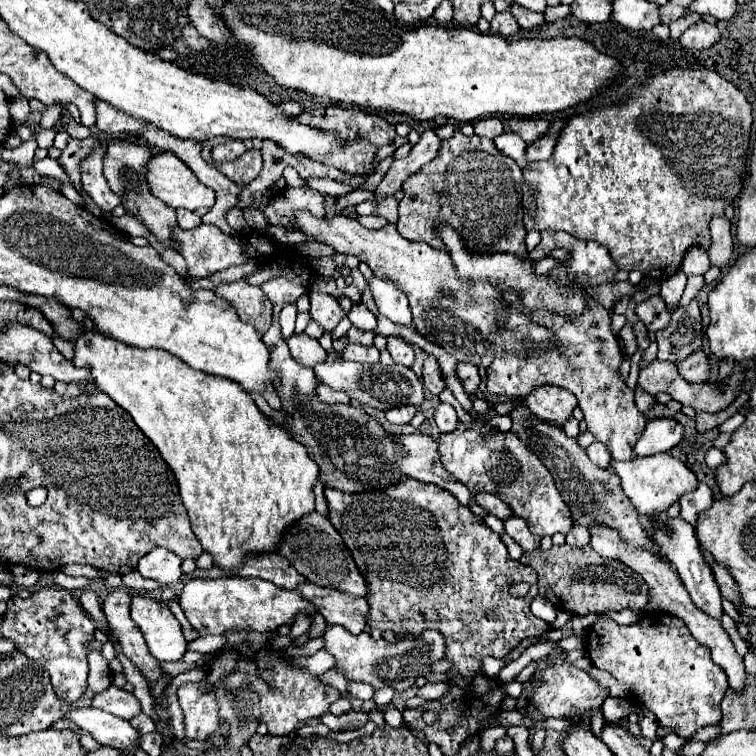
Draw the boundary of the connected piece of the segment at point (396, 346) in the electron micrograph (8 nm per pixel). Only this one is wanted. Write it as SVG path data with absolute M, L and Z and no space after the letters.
M387 338L387 350L393 358L393 362L403 364L403 366L413 366L413 346L409 342L405 342L403 338Z

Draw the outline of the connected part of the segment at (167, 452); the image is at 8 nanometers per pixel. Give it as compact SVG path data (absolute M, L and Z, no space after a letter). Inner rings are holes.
M85 332L75 342L73 362L75 366L89 366L97 388L125 408L141 432L153 440L175 474L191 528L205 552L211 552L215 566L233 570L243 566L245 556L275 552L285 530L301 516L315 512L313 486L319 474L317 464L307 456L303 444L295 442L281 426L267 422L267 416L239 384L191 370L183 360L165 350L131 348L99 332Z

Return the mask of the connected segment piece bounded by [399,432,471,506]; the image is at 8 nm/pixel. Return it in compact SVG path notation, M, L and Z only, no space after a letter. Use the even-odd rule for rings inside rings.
M419 432L401 436L401 444L407 448L407 456L399 460L399 468L405 476L421 480L421 482L431 482L441 486L443 490L451 492L463 506L469 504L471 492L467 490L465 484L457 482L441 464L439 460L439 450L437 450L437 440L431 436L423 436Z

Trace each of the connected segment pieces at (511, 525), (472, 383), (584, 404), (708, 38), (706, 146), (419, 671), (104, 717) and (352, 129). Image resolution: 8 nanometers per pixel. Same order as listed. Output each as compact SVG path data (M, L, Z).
M511 516L509 520L505 520L505 532L523 548L523 552L531 552L531 550L539 548L541 538L533 536L527 528L527 522L519 516Z
M461 362L459 364L459 370L455 370L457 372L457 378L461 380L461 384L463 384L463 388L465 388L465 392L467 394L475 394L477 392L477 388L479 388L479 372L477 372L477 366L475 364L465 364L465 362Z
M587 296L587 308L577 320L565 320L551 312L533 312L529 318L535 324L553 330L555 348L551 352L539 352L539 356L531 356L531 360L519 360L517 356L503 356L495 360L489 366L487 390L491 390L493 394L523 398L531 394L533 388L543 384L561 386L577 396L579 408L585 414L587 430L609 448L611 460L635 458L633 444L643 434L647 420L635 406L633 390L627 388L617 372L623 356L619 342L611 332L609 310Z
M697 22L681 34L679 42L683 48L689 48L689 50L705 50L705 48L711 48L719 38L721 34L715 24Z
M665 70L653 76L643 90L639 90L631 100L623 102L621 106L609 106L599 112L593 112L591 116L575 116L571 118L553 150L553 156L547 162L529 162L523 168L523 206L525 206L525 230L563 230L567 234L573 234L581 240L595 240L609 248L613 262L623 270L637 268L641 274L651 276L653 280L663 280L671 274L675 274L681 268L681 260L685 252L693 246L703 246L709 250L711 246L711 232L709 232L709 220L713 216L723 216L725 206L733 206L737 200L743 180L745 180L745 168L747 168L747 148L749 148L749 130L751 130L751 104L747 102L745 94L737 90L731 82L721 78L717 72L711 70Z
M327 626L323 638L323 650L327 650L335 658L335 668L341 670L347 680L367 682L375 690L391 686L393 690L405 692L415 686L417 676L427 676L427 666L435 660L443 660L445 642L437 630L423 632L419 638L415 636L397 636L393 642L385 638L373 640L369 632L361 632L359 636L347 632L343 626Z
M97 708L71 710L65 718L73 720L83 732L89 732L99 744L111 746L121 752L133 752L139 748L141 734L127 722L109 712Z
M329 106L329 108L319 108L319 110L307 110L301 116L297 116L297 120L303 120L305 124L311 124L323 130L339 132L343 140L345 138L371 140L373 144L379 146L375 162L381 162L383 158L391 156L399 146L407 142L407 138L397 136L395 126L389 124L385 118L367 114L359 108L343 110L337 106Z

